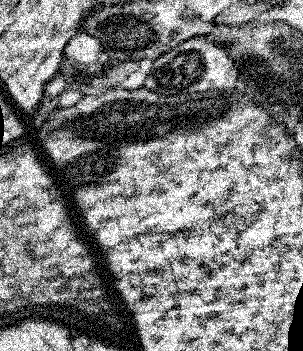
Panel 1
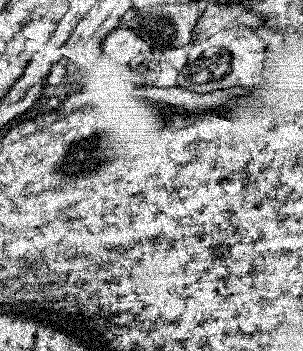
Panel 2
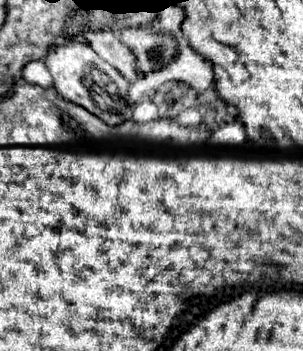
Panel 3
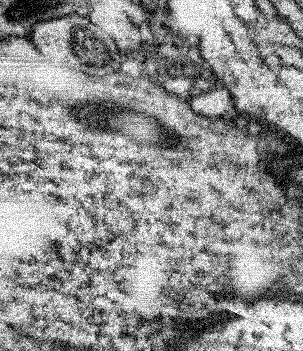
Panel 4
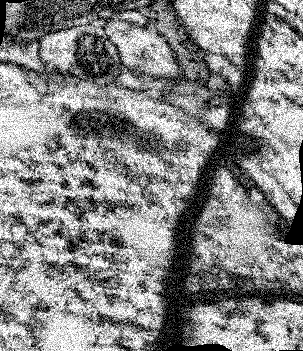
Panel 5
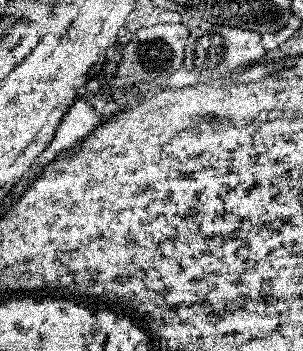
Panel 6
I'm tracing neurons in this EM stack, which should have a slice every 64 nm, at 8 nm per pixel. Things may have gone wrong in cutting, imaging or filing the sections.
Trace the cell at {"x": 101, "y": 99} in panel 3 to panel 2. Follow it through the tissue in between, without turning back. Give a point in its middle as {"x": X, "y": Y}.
{"x": 234, "y": 58}

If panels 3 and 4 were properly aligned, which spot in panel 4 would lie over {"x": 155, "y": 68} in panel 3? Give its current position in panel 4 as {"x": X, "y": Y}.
{"x": 145, "y": 30}

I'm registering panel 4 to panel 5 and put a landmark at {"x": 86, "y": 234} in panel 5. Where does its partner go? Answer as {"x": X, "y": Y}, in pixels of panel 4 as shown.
{"x": 60, "y": 234}

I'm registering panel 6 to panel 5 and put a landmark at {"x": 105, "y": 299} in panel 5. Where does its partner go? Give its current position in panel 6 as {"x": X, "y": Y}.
{"x": 229, "y": 292}

